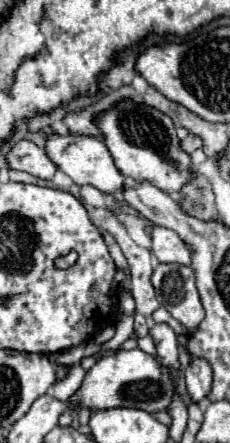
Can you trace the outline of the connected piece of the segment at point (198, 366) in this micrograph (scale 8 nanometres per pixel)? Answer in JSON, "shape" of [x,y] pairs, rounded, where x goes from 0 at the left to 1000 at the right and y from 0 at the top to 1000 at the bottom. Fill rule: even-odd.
{"shape":[[[826,808],[826,822],[800,835],[809,876],[843,907],[878,907],[922,871],[922,831],[887,808]]]}

